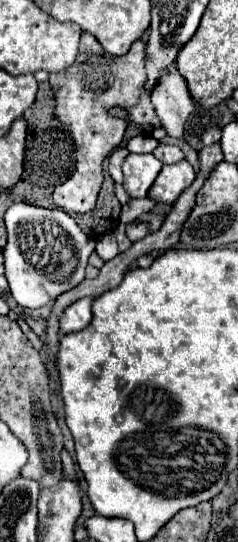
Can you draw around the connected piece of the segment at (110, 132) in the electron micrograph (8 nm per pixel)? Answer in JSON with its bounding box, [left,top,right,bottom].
[49,34,159,214]

